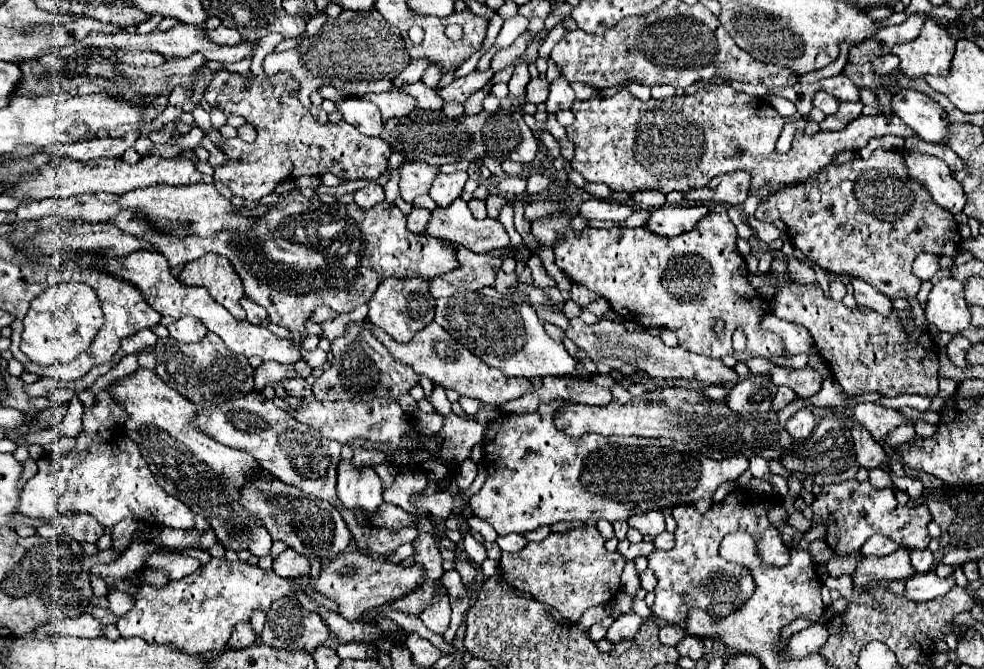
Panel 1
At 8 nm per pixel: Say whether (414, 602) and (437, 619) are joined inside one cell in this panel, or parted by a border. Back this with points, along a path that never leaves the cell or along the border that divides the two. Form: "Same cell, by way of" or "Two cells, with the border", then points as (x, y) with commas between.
Two cells, with the border (419, 616), (422, 612), (425, 612), (427, 607), (432, 606), (434, 603), (434, 594), (436, 594), (437, 590), (436, 580)

